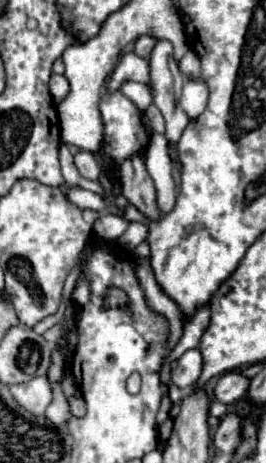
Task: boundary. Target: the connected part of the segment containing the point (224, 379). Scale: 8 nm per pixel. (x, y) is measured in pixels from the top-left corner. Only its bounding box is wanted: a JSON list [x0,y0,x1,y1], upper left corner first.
[214,372,250,404]

